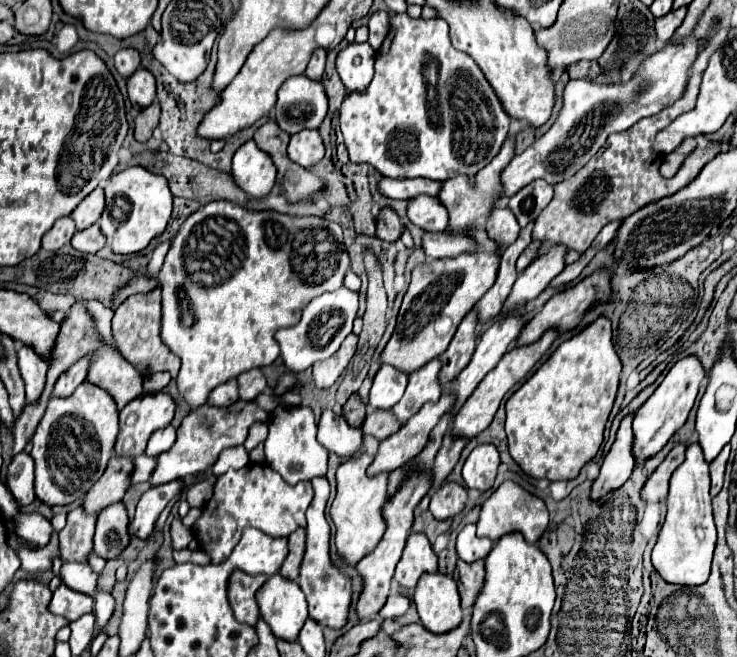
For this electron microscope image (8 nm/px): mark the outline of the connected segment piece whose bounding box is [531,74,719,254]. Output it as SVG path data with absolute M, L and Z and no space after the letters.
M693 74L687 82L687 90L683 92L683 98L679 102L673 102L665 110L661 110L655 116L639 120L631 130L611 134L599 150L579 172L573 174L573 178L557 182L555 184L555 196L553 202L547 204L547 208L535 218L533 224L533 240L539 242L553 242L553 244L565 244L579 254L583 254L599 230L613 220L623 220L635 210L643 208L649 202L655 202L659 198L665 198L669 194L675 194L679 188L683 188L691 178L699 174L705 162L715 158L719 154L719 142L708 142L705 148L696 148L687 160L679 166L679 172L673 178L663 178L659 174L659 156L653 152L653 140L655 134L669 126L675 116L691 110L697 100L701 84L701 74Z

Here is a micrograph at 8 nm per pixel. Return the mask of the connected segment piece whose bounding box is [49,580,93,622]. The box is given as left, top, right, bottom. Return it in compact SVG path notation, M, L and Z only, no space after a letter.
M63 580L59 584L59 588L53 592L51 596L51 602L49 602L49 610L53 614L59 614L67 620L77 620L79 616L87 614L93 610L93 598L83 594L83 592L77 592L77 590L71 590Z

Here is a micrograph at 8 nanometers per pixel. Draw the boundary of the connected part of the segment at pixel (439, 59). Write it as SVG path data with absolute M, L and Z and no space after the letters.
M389 12L389 32L381 44L381 48L377 50L377 60L375 60L375 76L371 80L371 84L367 86L365 94L347 94L347 98L343 100L341 106L341 132L345 138L345 146L349 152L351 162L357 164L371 164L377 168L377 172L381 172L387 178L431 178L431 180L447 180L447 178L455 178L459 174L467 174L473 176L477 170L481 170L483 166L487 166L495 154L499 152L503 140L507 138L507 130L509 130L509 114L503 110L503 104L499 102L495 90L491 90L491 84L487 84L487 78L483 78L483 72L479 70L479 66L475 64L475 60L469 54L463 54L461 50L455 50L451 40L449 40L449 26L447 22L443 22L441 18L411 18L409 14L397 14L397 12Z

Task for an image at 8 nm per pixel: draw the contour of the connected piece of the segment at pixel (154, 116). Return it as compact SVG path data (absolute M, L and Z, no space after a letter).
M153 102L151 106L139 112L139 116L135 118L135 138L139 142L147 142L153 136L153 130L159 124L159 116L161 116L161 110L157 102Z

